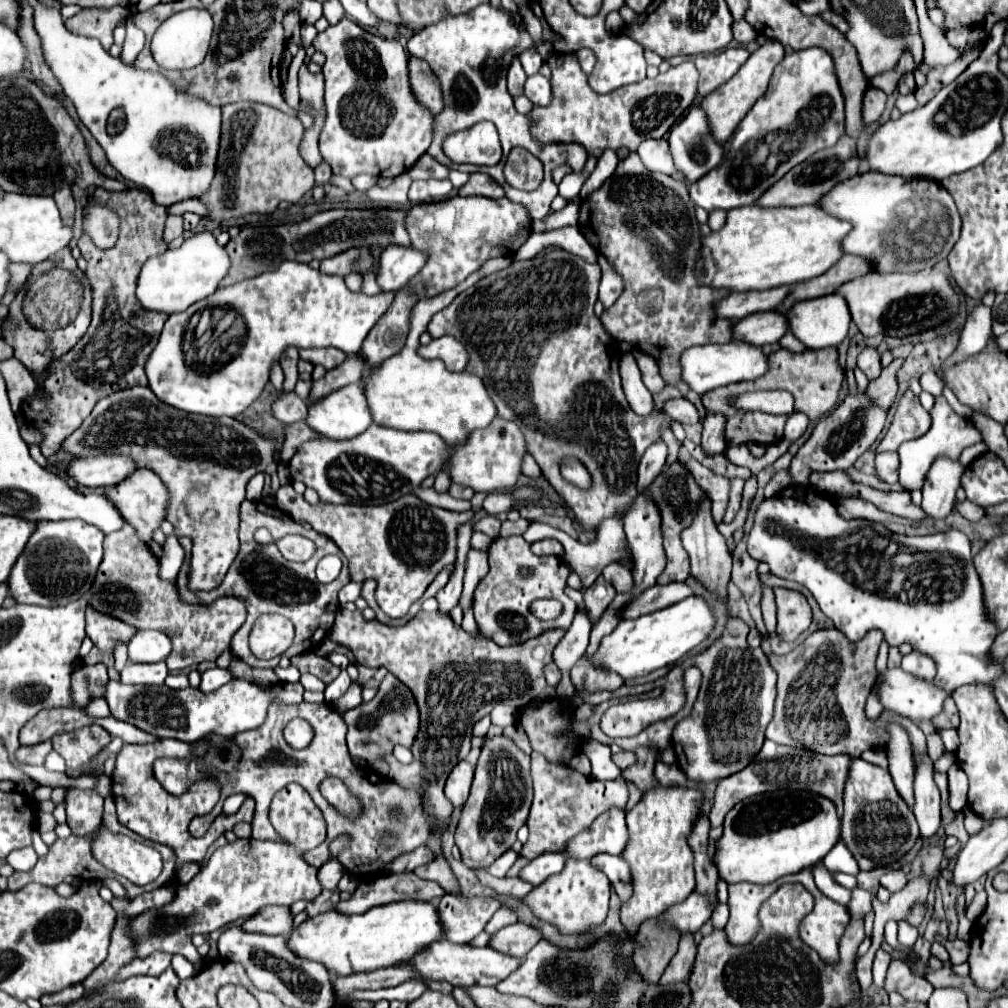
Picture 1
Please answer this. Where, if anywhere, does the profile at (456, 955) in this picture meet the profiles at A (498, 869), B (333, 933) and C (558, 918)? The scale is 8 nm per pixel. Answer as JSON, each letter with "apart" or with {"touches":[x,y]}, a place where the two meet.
{"A":"apart","B":{"touches":[422,948]},"C":"apart"}

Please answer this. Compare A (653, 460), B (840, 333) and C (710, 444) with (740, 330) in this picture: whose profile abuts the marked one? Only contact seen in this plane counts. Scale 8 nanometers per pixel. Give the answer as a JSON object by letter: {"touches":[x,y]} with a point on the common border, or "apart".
{"A":"apart","B":{"touches":[786,321]},"C":"apart"}

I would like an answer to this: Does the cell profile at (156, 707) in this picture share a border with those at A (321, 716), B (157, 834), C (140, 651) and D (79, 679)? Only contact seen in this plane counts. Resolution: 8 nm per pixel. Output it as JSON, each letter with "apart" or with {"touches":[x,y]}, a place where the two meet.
{"A":{"touches":[257,726]},"B":{"touches":[180,740]},"C":"apart","D":{"touches":[104,688]}}

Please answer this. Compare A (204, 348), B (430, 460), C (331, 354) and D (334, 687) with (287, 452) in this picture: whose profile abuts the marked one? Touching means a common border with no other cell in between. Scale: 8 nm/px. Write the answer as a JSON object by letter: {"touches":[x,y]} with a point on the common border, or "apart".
{"A":"apart","B":{"touches":[300,445]},"C":"apart","D":"apart"}

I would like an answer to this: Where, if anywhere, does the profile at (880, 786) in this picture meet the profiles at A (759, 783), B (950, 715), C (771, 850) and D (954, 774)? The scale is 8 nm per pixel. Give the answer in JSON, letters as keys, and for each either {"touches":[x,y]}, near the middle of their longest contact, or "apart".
{"A":{"touches":[844,787]},"B":"apart","C":{"touches":[840,829]},"D":"apart"}

